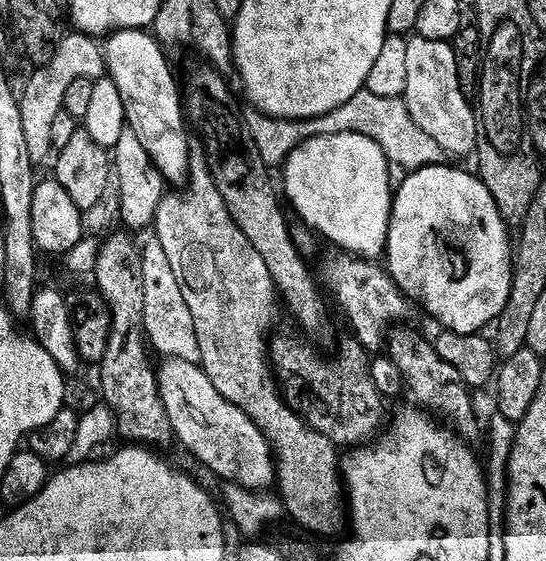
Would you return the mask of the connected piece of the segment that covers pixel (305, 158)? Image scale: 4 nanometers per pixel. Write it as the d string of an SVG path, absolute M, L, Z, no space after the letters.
M353 131L315 135L297 143L284 160L282 195L318 234L340 246L337 248L353 255L371 253L380 257L385 254L394 196L388 170L384 150L370 137Z

